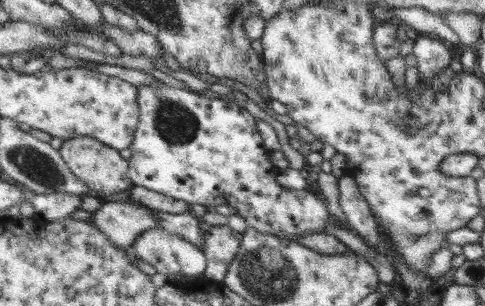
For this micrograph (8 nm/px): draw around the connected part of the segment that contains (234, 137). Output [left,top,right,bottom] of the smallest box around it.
[128,83,334,241]

